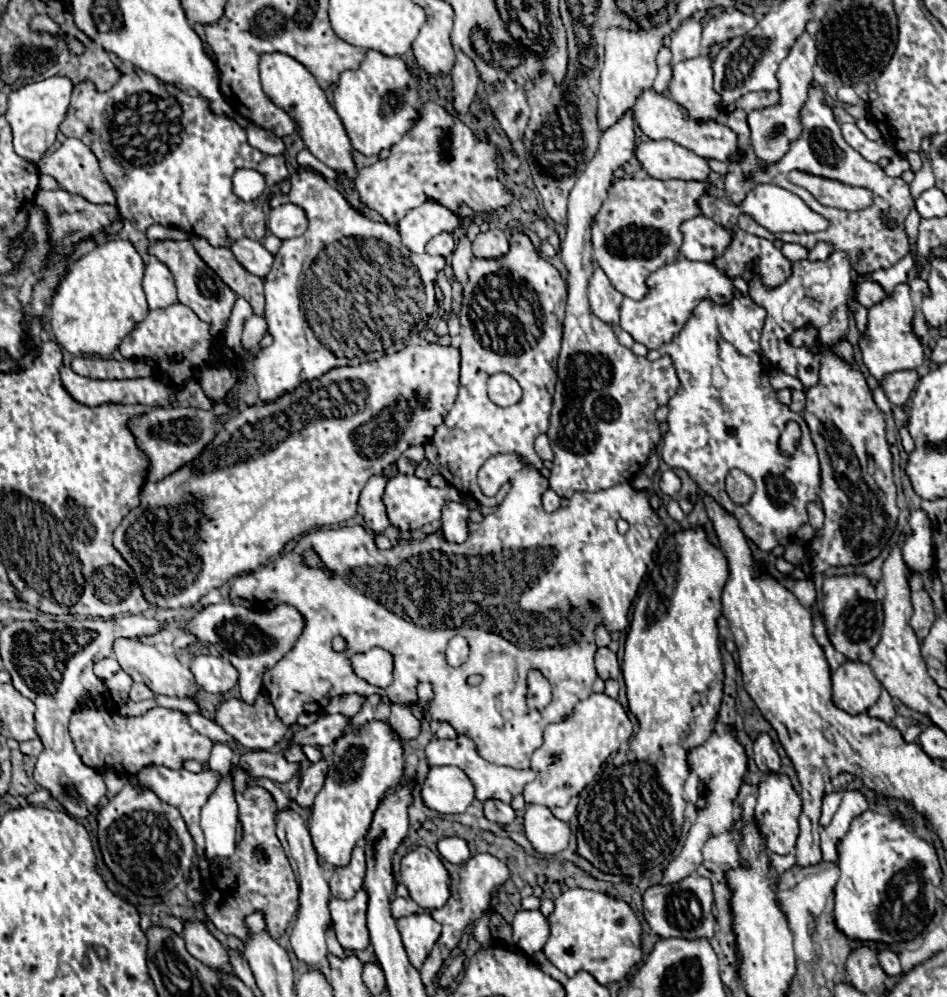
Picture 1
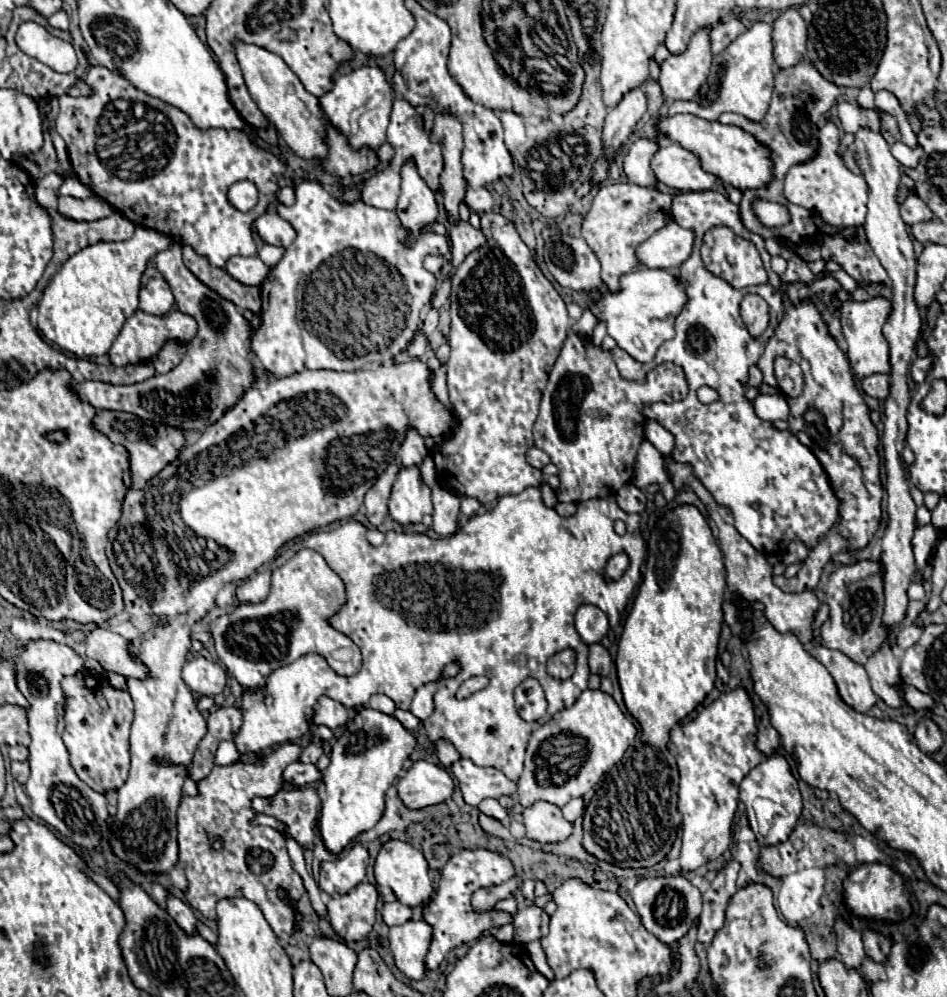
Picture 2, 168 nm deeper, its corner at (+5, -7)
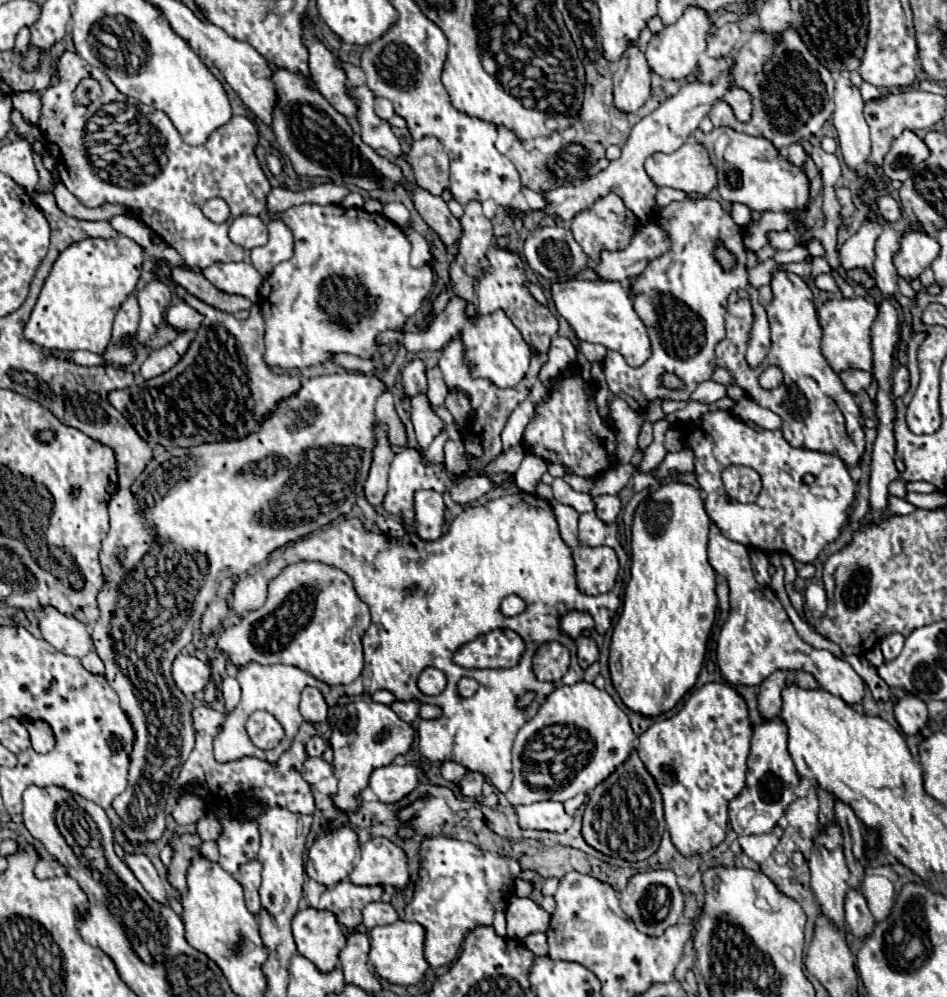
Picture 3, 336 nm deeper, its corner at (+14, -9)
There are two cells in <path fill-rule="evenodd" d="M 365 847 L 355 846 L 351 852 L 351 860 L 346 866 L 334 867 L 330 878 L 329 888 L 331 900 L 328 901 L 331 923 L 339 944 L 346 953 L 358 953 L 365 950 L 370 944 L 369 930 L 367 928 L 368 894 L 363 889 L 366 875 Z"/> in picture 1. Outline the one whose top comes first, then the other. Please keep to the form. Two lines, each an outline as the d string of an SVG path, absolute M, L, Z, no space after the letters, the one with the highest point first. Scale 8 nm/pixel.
M356 845L351 852L350 862L346 866L334 867L329 880L331 897L343 900L353 898L356 892L363 889L366 869L365 847Z
M360 889L348 900L331 897L328 901L331 923L337 940L346 953L358 953L370 944L367 928L368 900L365 889Z

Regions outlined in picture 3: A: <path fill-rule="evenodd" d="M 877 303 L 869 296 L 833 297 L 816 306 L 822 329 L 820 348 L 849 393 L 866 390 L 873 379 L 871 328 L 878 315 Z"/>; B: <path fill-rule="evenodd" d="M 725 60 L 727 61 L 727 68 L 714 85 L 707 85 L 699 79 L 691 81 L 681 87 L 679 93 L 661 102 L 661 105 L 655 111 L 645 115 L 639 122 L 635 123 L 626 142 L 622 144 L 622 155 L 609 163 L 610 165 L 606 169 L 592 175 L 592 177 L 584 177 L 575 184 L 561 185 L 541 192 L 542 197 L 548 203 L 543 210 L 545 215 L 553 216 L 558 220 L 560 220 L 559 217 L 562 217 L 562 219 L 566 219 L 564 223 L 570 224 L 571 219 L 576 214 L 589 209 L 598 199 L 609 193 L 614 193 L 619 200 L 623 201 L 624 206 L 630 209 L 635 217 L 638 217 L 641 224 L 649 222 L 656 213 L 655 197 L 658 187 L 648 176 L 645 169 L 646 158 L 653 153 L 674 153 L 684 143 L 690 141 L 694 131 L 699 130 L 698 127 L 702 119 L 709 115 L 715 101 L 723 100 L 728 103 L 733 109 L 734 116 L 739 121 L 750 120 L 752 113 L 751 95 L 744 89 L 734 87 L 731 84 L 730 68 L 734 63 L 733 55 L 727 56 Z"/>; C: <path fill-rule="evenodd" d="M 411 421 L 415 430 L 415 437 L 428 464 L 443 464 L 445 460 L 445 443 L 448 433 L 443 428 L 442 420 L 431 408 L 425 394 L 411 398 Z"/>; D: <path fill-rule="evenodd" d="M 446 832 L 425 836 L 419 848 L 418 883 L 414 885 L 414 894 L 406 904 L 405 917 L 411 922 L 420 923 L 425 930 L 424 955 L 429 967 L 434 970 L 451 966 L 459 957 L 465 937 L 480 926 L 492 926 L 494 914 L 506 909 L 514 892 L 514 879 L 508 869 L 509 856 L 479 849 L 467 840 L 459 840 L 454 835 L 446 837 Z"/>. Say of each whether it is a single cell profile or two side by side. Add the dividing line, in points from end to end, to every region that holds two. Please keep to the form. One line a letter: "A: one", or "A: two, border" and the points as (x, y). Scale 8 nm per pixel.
A: two, border (872, 372), (860, 368), (846, 368), (837, 374)
B: one
C: two, border (443, 428), (432, 440), (422, 451)
D: one

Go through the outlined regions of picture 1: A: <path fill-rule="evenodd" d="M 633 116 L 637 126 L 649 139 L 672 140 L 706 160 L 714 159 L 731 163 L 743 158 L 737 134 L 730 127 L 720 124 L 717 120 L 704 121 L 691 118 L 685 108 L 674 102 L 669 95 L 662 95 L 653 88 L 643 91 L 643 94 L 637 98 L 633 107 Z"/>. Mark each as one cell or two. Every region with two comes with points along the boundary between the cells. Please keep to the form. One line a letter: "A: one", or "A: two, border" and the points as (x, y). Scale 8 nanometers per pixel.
A: one

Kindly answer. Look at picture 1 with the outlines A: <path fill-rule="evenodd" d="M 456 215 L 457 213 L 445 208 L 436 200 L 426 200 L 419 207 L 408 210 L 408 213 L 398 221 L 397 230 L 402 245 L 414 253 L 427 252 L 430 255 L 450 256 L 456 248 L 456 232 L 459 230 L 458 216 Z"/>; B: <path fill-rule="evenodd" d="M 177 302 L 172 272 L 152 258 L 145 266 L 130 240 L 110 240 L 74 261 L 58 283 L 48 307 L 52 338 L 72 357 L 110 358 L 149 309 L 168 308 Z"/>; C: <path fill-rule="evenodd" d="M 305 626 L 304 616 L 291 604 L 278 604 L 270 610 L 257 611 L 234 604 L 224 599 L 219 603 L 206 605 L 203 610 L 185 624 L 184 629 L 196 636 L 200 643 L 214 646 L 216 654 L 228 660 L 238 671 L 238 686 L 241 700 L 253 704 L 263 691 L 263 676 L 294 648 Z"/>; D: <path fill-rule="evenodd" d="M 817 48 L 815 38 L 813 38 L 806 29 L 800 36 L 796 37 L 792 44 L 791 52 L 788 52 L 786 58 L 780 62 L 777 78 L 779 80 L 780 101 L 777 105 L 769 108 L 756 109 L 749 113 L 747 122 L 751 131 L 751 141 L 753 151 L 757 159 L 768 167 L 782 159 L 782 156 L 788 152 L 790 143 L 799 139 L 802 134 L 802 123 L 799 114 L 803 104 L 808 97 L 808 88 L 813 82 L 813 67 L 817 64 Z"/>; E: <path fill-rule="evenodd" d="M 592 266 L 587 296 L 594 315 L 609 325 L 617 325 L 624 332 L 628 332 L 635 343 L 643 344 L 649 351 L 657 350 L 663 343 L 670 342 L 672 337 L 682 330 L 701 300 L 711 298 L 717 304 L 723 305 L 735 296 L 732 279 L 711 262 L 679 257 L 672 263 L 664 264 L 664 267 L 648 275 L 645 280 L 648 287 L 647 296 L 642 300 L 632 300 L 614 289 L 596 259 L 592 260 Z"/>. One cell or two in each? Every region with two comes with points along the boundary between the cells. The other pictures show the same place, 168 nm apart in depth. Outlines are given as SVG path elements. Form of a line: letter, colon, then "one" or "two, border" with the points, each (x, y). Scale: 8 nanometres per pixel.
A: two, border (455, 234), (451, 231), (441, 231), (424, 246), (425, 251)
B: two, border (145, 266), (142, 275), (142, 289), (149, 308)
C: one
D: one
E: two, border (624, 296), (619, 303), (618, 325)

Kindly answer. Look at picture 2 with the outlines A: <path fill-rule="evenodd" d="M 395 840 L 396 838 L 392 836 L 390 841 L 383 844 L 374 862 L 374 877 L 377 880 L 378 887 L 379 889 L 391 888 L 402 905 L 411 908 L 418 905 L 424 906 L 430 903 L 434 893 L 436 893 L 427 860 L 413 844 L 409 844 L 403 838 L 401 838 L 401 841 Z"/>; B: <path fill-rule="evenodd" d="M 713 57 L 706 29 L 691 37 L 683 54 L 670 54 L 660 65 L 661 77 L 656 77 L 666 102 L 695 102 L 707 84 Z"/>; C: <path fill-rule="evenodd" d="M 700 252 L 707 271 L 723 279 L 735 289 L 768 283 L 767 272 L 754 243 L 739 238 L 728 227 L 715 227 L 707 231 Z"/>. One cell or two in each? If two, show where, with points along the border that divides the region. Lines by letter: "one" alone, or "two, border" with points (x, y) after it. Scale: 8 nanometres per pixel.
A: one
B: one
C: one

